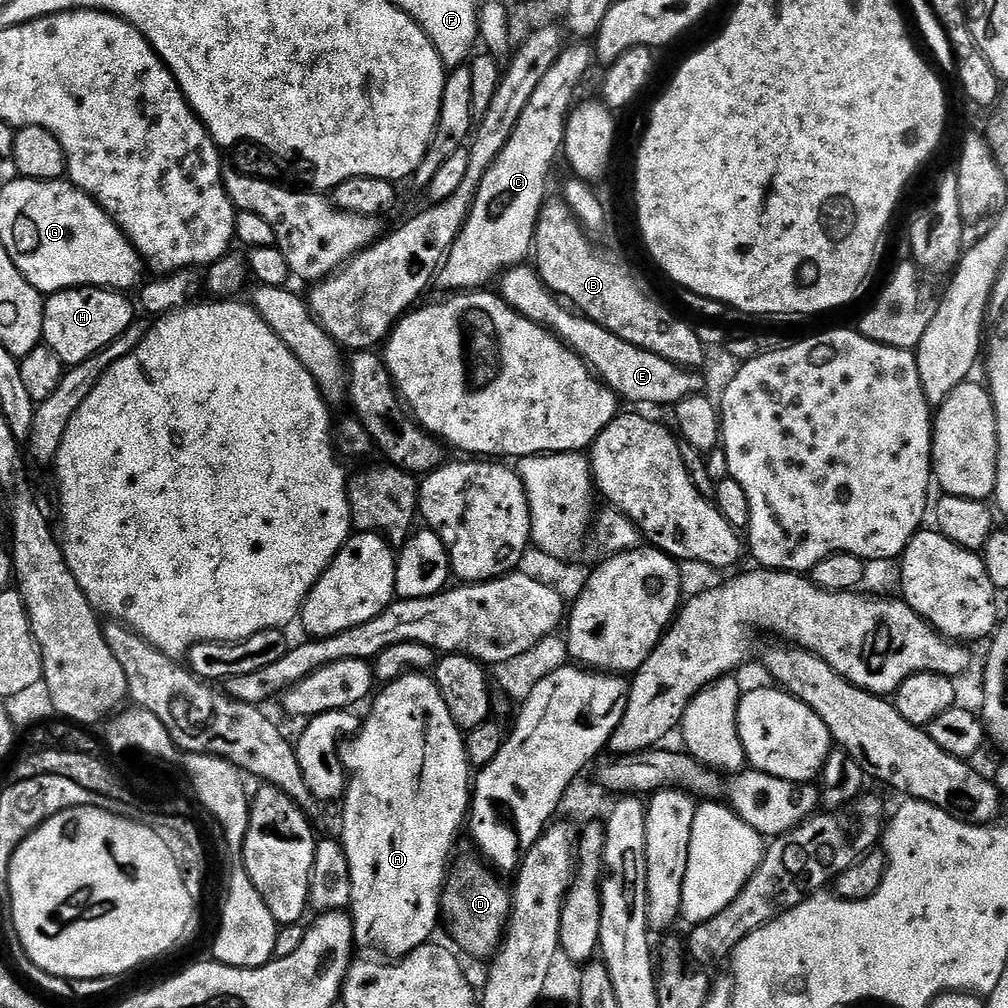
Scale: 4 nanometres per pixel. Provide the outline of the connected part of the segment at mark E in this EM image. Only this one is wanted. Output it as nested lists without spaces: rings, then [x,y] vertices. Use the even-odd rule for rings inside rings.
[[[517,266],[509,268],[499,277],[499,295],[521,316],[530,322],[547,328],[557,340],[563,342],[571,352],[576,353],[609,393],[621,396],[632,404],[681,404],[688,396],[694,396],[705,391],[704,380],[694,370],[677,367],[676,364],[650,354],[650,350],[642,350],[622,338],[618,334],[610,334],[602,326],[598,326],[587,316],[581,316],[569,310],[553,293],[548,291],[546,285],[532,266]]]

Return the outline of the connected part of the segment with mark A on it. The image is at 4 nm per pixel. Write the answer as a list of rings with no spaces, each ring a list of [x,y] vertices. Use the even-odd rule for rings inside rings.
[[[413,674],[398,678],[392,684],[383,685],[378,695],[371,701],[372,709],[368,717],[363,717],[360,731],[355,733],[352,745],[345,747],[342,752],[342,763],[346,773],[346,787],[342,797],[344,804],[344,825],[338,833],[344,846],[344,853],[350,866],[350,882],[352,883],[352,903],[350,915],[352,918],[352,930],[357,945],[377,944],[389,952],[389,957],[399,958],[407,956],[418,946],[429,943],[433,939],[432,931],[436,923],[442,920],[442,897],[446,877],[449,875],[448,859],[452,856],[452,847],[456,844],[456,835],[460,827],[465,827],[466,817],[470,812],[470,789],[474,784],[474,772],[468,763],[468,749],[466,747],[465,733],[450,718],[450,710],[446,710],[446,702],[442,702],[442,694],[438,690],[435,679],[428,674]]]

